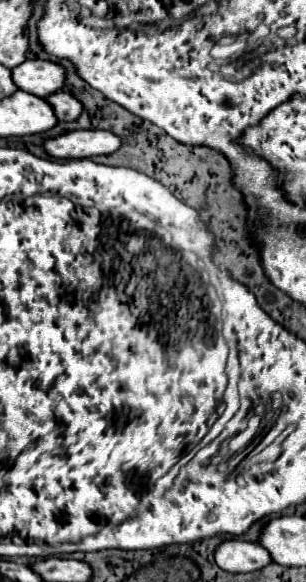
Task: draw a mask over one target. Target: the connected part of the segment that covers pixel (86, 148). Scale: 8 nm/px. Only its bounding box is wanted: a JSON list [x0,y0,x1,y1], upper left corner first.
[45,129,121,159]

